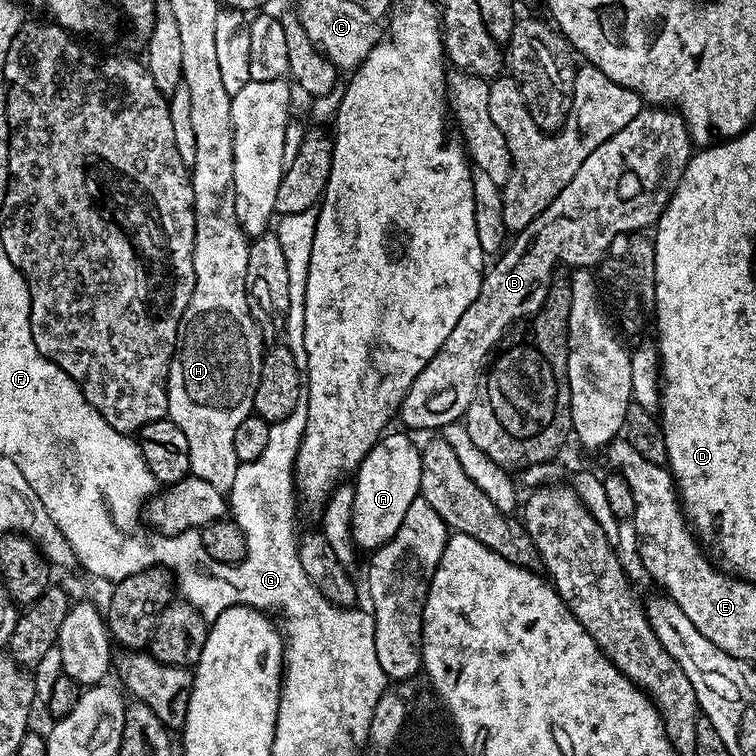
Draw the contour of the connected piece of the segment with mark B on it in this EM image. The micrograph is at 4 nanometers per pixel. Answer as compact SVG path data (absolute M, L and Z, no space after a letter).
M668 106L641 107L640 113L630 118L630 122L626 122L626 126L622 126L622 130L614 134L614 138L602 142L602 146L598 146L598 150L594 150L594 154L590 154L590 158L586 158L582 166L578 166L578 174L574 174L574 178L566 182L554 202L550 202L550 206L546 206L546 210L542 210L542 214L538 214L538 218L534 218L530 226L515 233L504 251L499 253L495 261L497 264L487 269L478 290L478 298L474 298L466 314L458 318L458 326L450 330L450 338L446 338L438 354L434 354L430 362L426 362L422 374L414 378L406 398L400 403L398 420L408 428L436 430L442 430L447 424L457 423L467 413L472 397L476 395L478 377L490 353L505 339L509 331L507 328L515 320L523 321L535 316L542 302L546 302L546 294L557 271L555 268L559 264L565 264L568 270L595 269L605 259L618 236L640 234L651 229L680 185L682 174L693 155L692 135L688 132L686 122L679 112Z

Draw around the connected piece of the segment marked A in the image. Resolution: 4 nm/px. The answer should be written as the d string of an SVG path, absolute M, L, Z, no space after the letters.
M385 435L366 454L360 467L354 473L354 504L352 534L361 549L375 550L402 526L410 502L420 495L420 454L421 449L408 436Z

